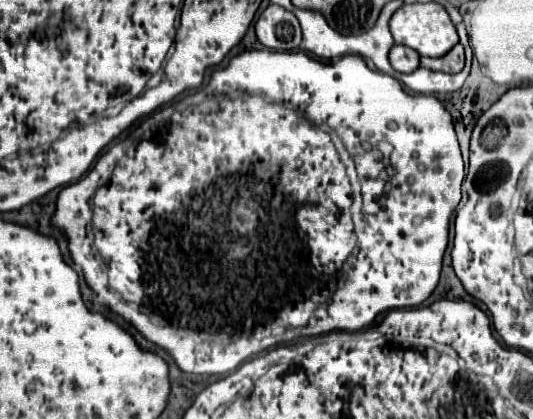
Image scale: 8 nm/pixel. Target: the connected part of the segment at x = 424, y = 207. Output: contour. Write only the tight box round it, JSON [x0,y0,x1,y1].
[54,49,464,375]

